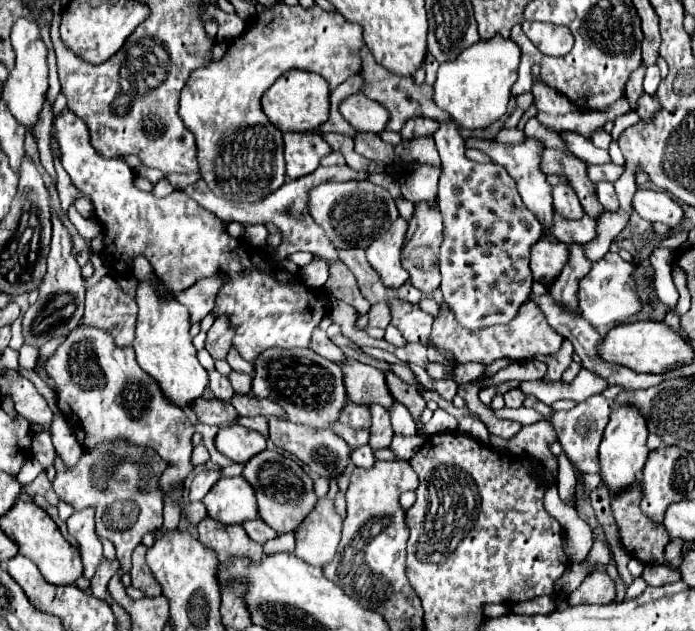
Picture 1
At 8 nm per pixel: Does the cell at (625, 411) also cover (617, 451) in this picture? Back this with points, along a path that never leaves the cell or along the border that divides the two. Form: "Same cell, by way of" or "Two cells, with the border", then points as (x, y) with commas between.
Same cell, by way of (628, 431)

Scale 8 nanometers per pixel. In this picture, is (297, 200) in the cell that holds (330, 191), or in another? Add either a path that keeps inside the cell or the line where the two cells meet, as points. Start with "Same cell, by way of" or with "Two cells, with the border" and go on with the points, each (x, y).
Two cells, with the border (335, 247), (325, 234), (323, 228), (315, 222), (315, 219), (309, 212), (308, 199), (310, 191), (325, 182), (361, 181), (368, 179)

